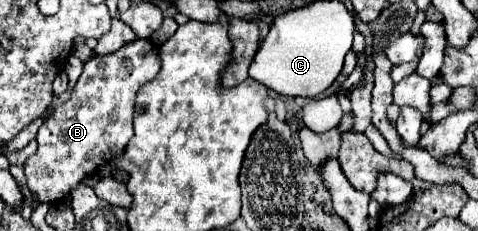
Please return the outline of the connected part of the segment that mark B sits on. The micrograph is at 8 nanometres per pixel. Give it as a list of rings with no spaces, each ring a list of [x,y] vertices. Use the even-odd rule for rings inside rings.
[[[137,38],[115,53],[85,62],[71,98],[59,104],[43,122],[37,132],[39,148],[25,162],[27,186],[39,202],[51,204],[67,196],[85,176],[113,162],[127,148],[133,136],[135,94],[160,70],[158,48],[149,43],[150,39]]]

